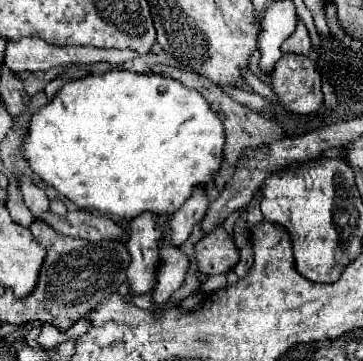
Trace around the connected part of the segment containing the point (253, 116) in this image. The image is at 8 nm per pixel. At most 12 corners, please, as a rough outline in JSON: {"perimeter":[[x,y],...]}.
{"perimeter":[[152,67],[200,91],[226,129],[214,179],[232,181],[244,149],[286,137],[276,121],[228,97],[212,81],[174,67]]}

